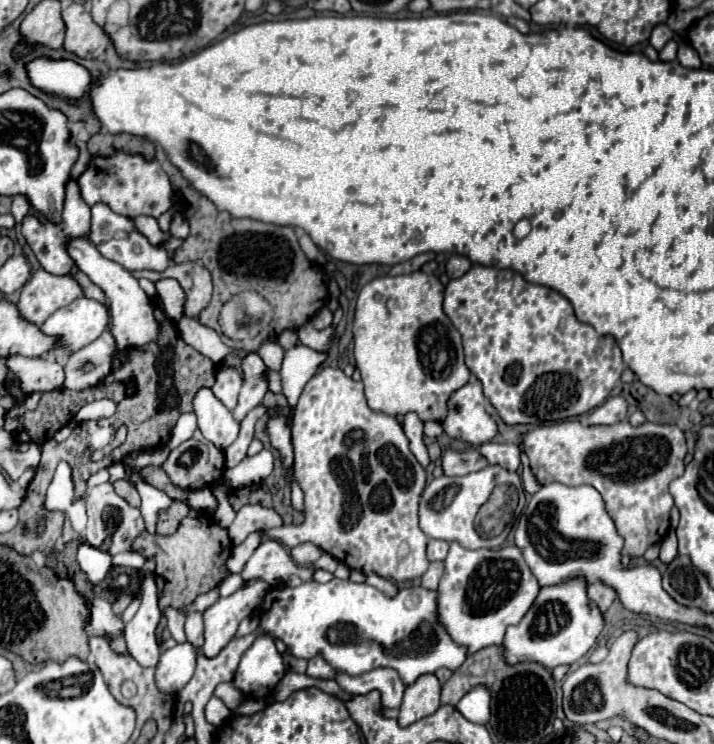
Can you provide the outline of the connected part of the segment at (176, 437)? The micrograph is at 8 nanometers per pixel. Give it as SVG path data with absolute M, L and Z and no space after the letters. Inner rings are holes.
M192 412L192 414L182 414L182 416L178 418L176 426L174 426L172 432L170 432L170 440L166 442L166 448L168 448L168 450L174 450L174 448L180 446L182 442L190 440L196 428L198 428L198 426L196 426L196 414L194 414L194 412Z

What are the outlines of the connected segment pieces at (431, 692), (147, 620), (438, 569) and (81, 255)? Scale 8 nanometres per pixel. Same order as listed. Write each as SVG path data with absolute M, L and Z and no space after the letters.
M434 674L420 676L412 686L406 688L400 704L400 726L410 726L440 708L440 682Z
M146 574L142 584L141 605L133 619L125 625L125 641L128 654L142 666L154 666L160 658L160 646L156 642L156 626L162 618L158 608L158 592L154 574Z
M430 562L430 568L422 576L422 586L428 590L436 590L442 574L444 574L444 562Z
M76 238L70 240L68 244L70 256L76 260L78 268L96 284L104 290L108 302L110 302L110 314L112 314L112 336L116 338L116 344L120 350L130 348L130 346L144 346L150 340L156 340L158 336L158 322L154 318L154 306L148 294L138 286L138 280L120 264L104 258L96 246L86 240L86 238Z

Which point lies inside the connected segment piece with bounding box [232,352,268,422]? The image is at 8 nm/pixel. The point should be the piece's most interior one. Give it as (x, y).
(254, 387)

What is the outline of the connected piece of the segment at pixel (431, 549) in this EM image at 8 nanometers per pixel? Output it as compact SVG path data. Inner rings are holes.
M428 540L428 560L444 560L448 546L446 540Z

